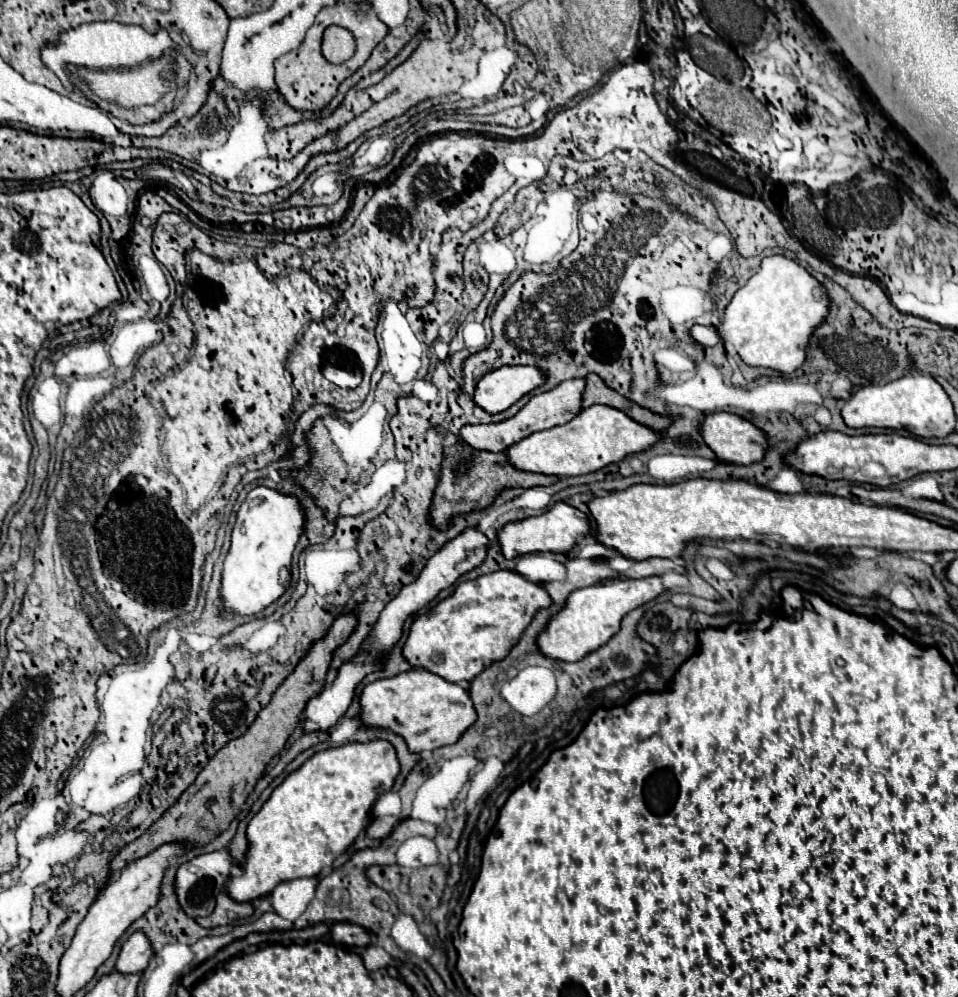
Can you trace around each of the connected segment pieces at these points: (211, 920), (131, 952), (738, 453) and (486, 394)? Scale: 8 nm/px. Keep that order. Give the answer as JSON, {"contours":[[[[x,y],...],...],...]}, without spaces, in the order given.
{"contours":[[[[220,893],[220,897],[216,897],[216,909],[212,911],[212,915],[202,917],[196,923],[206,929],[212,929],[218,925],[228,925],[230,921],[236,921],[236,919],[246,919],[250,915],[252,915],[250,903],[236,903],[226,893]]],[[[136,931],[130,935],[128,941],[124,941],[122,951],[116,961],[116,971],[118,973],[142,973],[152,959],[154,951],[142,931]]],[[[710,413],[702,423],[702,437],[706,445],[716,453],[718,461],[734,465],[750,465],[764,459],[768,451],[768,435],[752,421],[734,413]]],[[[504,365],[486,373],[472,393],[472,401],[482,411],[496,415],[512,407],[518,399],[544,385],[546,373],[534,365]]]]}

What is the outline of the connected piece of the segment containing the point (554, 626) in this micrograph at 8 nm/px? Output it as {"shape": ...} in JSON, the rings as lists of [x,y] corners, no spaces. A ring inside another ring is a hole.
{"shape":[[[660,577],[646,579],[616,579],[600,585],[590,585],[584,589],[576,589],[568,595],[564,607],[548,621],[548,625],[538,633],[536,645],[538,651],[554,661],[582,661],[586,655],[594,653],[602,645],[606,645],[620,629],[622,617],[644,605],[646,601],[658,597],[664,591]]]}

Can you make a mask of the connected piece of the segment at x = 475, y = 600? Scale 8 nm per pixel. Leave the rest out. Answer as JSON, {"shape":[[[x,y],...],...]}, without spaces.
{"shape":[[[496,571],[482,575],[474,581],[464,581],[456,587],[456,591],[450,597],[440,601],[428,613],[414,619],[410,627],[410,635],[402,647],[402,657],[410,663],[410,667],[430,671],[450,683],[472,681],[486,665],[504,659],[508,655],[508,649],[518,641],[520,633],[532,621],[534,613],[542,607],[548,607],[550,603],[552,599],[538,583],[526,581],[514,571]]]}

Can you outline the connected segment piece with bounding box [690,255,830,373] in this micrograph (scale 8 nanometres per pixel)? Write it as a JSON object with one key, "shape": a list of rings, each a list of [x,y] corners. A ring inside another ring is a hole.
{"shape":[[[786,255],[764,257],[760,271],[736,291],[726,307],[720,331],[694,325],[690,335],[704,347],[730,343],[744,363],[752,367],[770,367],[780,373],[792,373],[806,361],[806,351],[814,329],[820,327],[830,313],[830,295],[826,287],[814,279],[802,265]]]}

